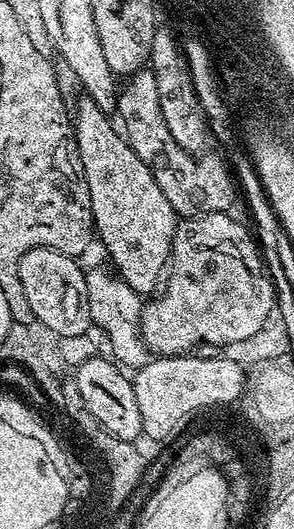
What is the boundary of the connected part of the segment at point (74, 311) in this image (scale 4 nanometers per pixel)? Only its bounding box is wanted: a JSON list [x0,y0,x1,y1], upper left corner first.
[19,248,92,337]

